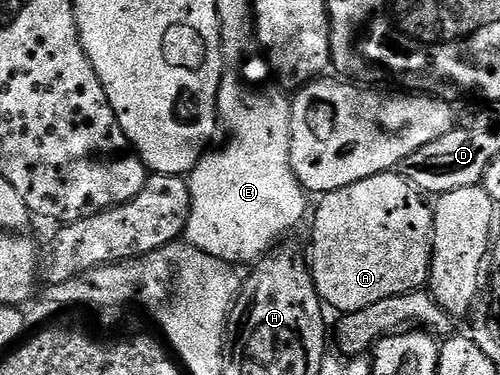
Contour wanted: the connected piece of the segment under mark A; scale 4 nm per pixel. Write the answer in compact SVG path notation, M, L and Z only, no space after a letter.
M389 171L387 173L379 173L378 175L370 175L358 183L350 183L350 187L342 187L338 191L325 193L317 200L320 201L317 205L315 202L314 212L310 217L310 225L312 221L312 257L310 253L310 268L312 278L314 279L314 287L318 291L321 302L329 310L337 309L337 314L340 315L362 311L374 303L382 303L382 299L390 299L394 295L402 295L403 293L414 293L423 290L427 286L428 269L432 265L433 206L429 202L427 205L423 200L427 201L422 196L420 190L415 188L407 177L401 175L399 172Z

